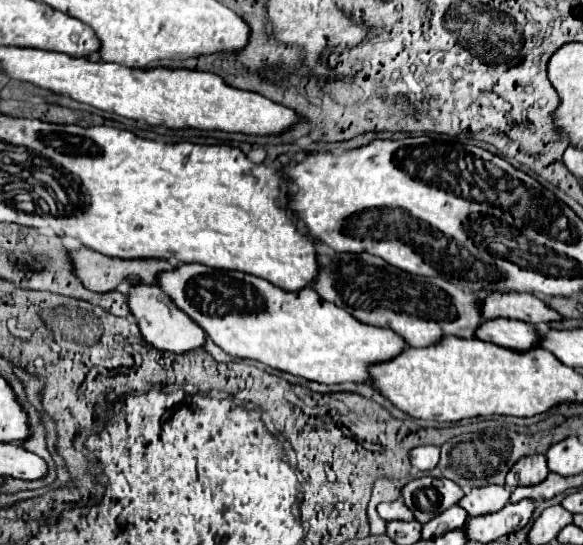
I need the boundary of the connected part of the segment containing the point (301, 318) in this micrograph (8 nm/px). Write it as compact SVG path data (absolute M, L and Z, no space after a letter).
M182 264L178 266L178 270L172 270L170 274L162 274L158 282L160 288L164 288L170 294L170 298L176 302L176 306L186 310L186 314L190 314L190 318L194 318L194 322L198 322L206 330L206 334L230 356L258 360L268 368L288 372L292 376L302 376L310 382L370 384L368 368L400 356L406 348L406 342L400 334L388 328L378 328L358 322L346 310L322 300L318 292L310 286L294 294L276 288L274 284L252 274L218 270L204 264Z

